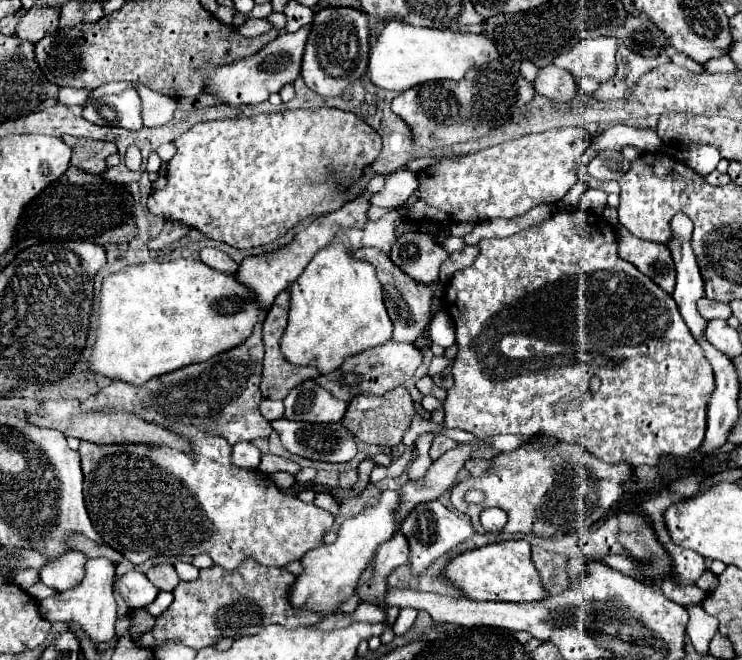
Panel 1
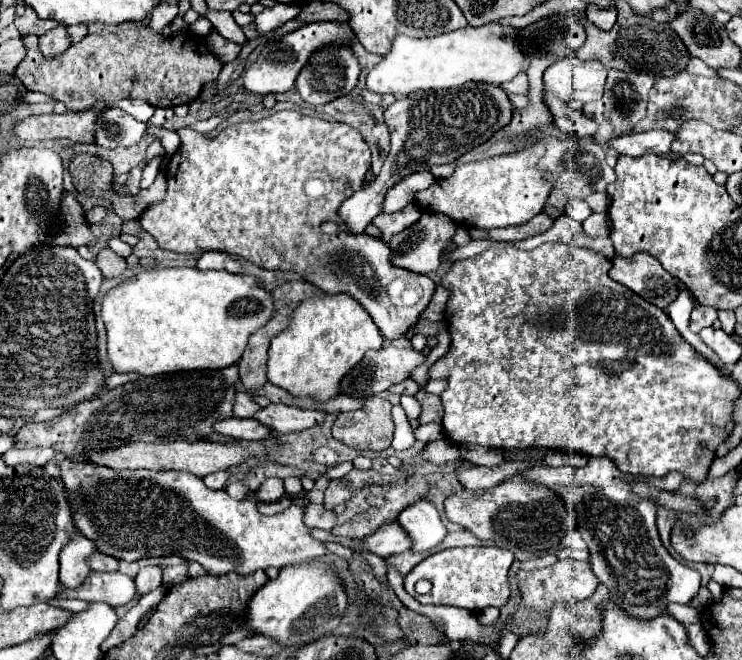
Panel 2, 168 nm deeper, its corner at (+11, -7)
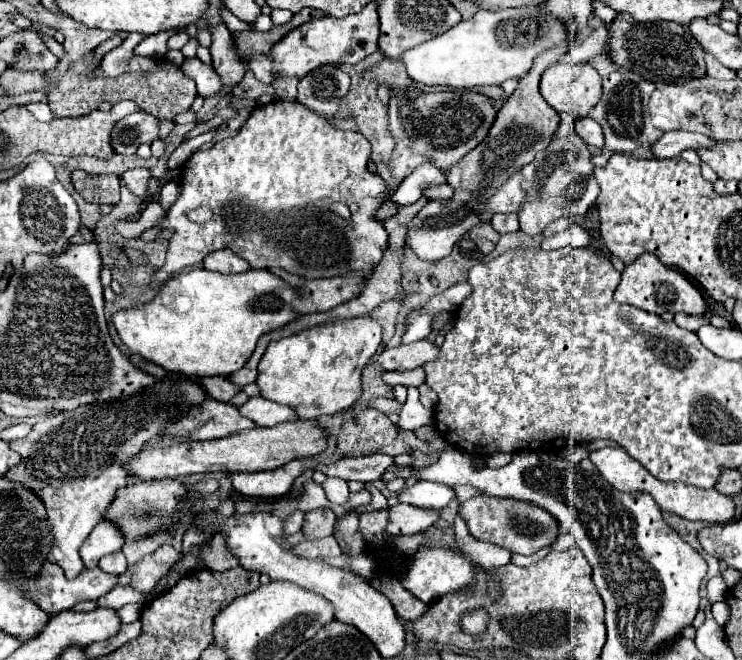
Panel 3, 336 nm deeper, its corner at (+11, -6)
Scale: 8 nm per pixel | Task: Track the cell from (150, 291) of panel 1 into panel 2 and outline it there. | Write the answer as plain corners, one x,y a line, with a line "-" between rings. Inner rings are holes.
194,269
194,293
180,293
176,287
168,289
168,287
160,287
160,293
132,293
132,277
126,279
124,283
120,283
118,287
110,289
104,299
102,299
102,321
106,325
106,333
108,333
108,361
112,365
112,369
116,373
138,373
138,375
162,375
162,373
176,373
176,371
196,371
196,369
224,369
230,367
234,363
240,361
248,337
258,331
260,327
264,327
264,323
268,323
268,319
274,313
274,305
272,305
272,295
262,289
256,283
256,277
250,275
232,275
228,271
204,271
204,275
200,275
200,269

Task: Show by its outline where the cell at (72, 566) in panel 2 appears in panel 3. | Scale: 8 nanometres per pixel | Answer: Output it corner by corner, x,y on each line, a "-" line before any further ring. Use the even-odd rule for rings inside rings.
102,520
100,524
96,524
96,528
90,532
90,536
86,538
86,542
80,548
80,556
86,568
96,568
98,560
104,554
112,554
118,552
124,544
124,538
120,538
120,530
116,530
116,526
112,526
112,522

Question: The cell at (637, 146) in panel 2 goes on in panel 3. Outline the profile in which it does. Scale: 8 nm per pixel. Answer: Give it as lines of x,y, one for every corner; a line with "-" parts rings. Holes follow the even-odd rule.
666,132
652,148
656,158
678,158
684,150
700,150
700,148
712,148
716,146
716,140
706,138
702,134
694,132

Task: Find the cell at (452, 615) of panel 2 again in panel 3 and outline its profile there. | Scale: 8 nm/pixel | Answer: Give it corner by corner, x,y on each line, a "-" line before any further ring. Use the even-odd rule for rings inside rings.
326,478
322,488
332,504
344,504
348,500
348,482
342,478

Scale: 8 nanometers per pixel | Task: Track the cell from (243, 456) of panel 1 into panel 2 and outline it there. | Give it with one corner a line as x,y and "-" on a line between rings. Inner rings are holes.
222,469
222,471
216,471
216,473
206,475
206,477
204,477
204,483
206,483
208,487
212,487
212,489
224,489
228,477
230,477
230,471
228,471
228,469

